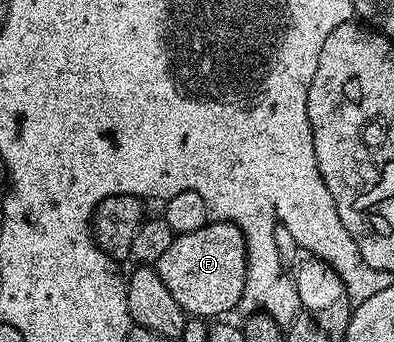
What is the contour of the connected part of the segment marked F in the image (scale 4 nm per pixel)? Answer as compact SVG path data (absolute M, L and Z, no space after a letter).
M208 221L197 232L176 234L173 244L153 263L170 295L180 304L187 316L215 320L227 316L238 307L245 292L247 279L247 241L231 222Z

